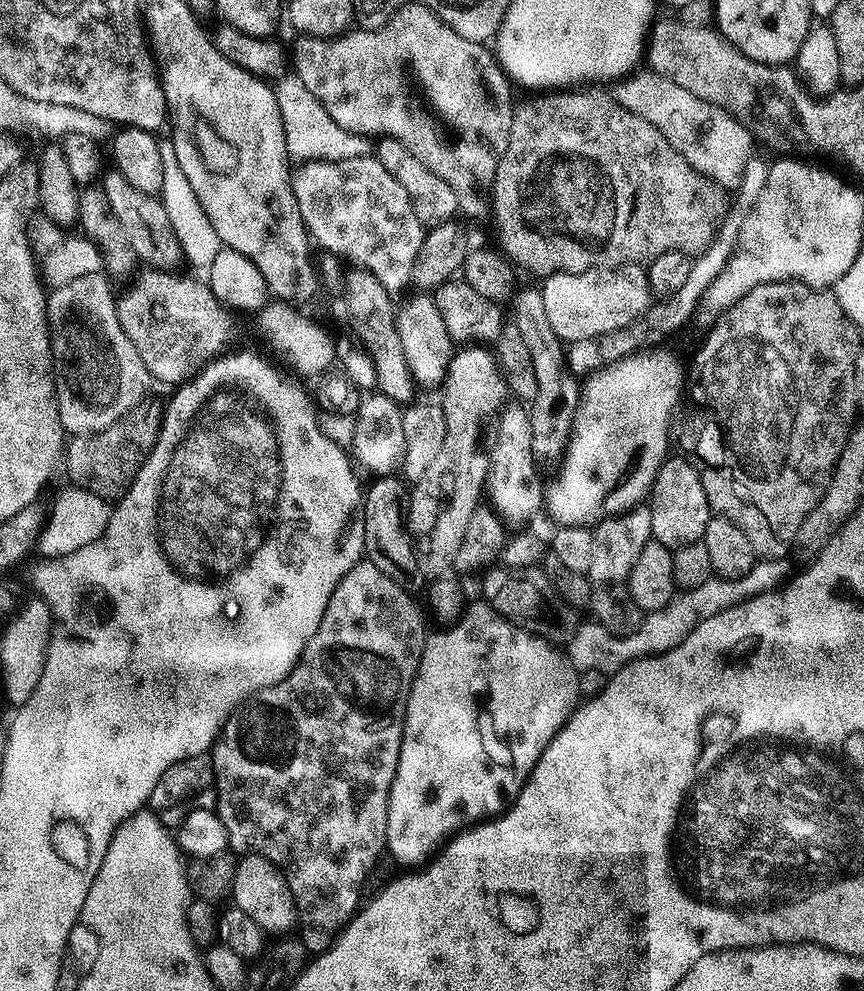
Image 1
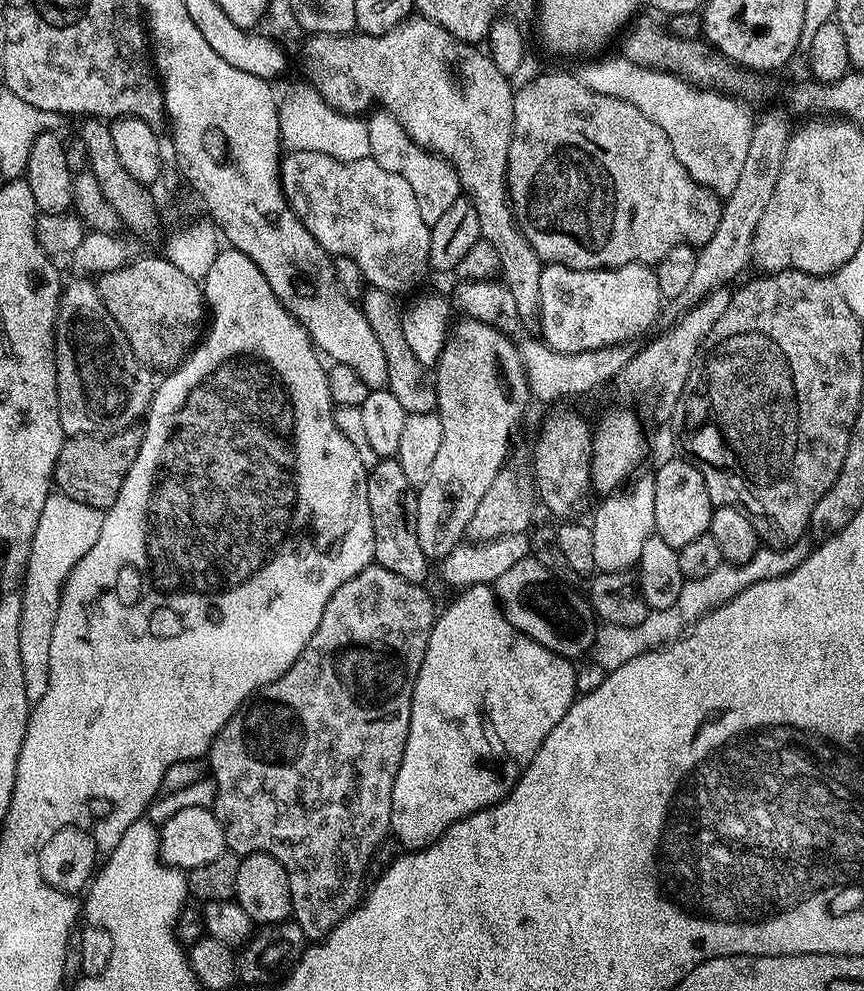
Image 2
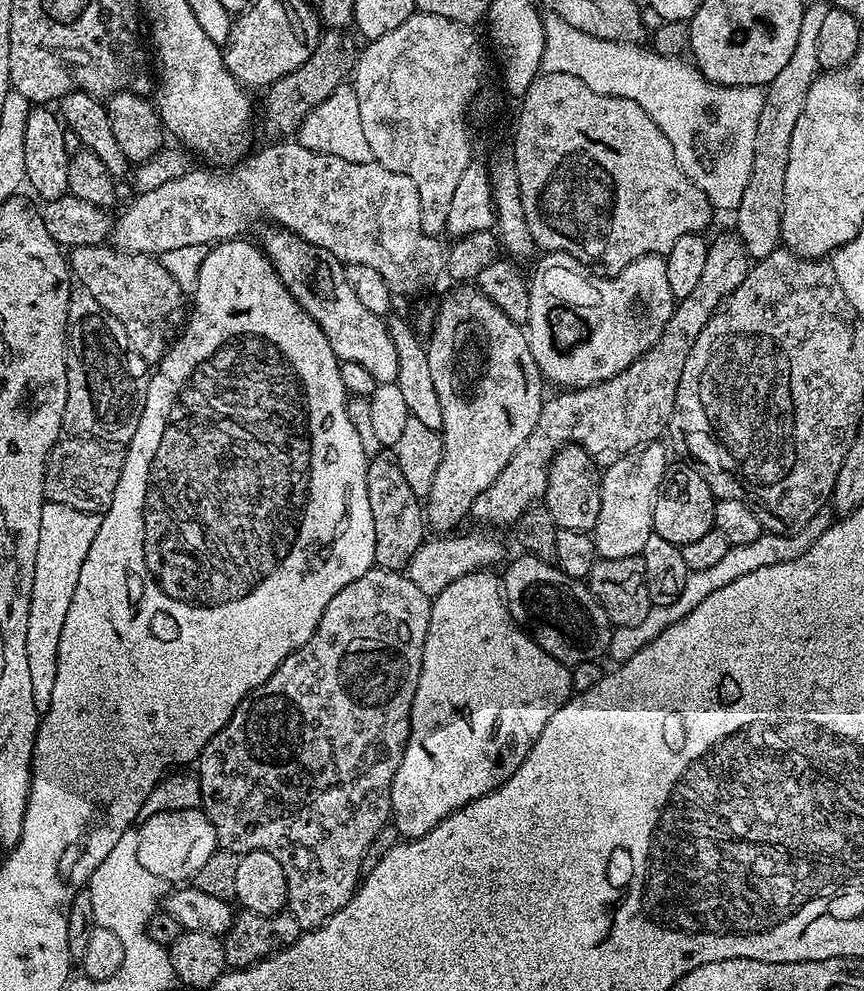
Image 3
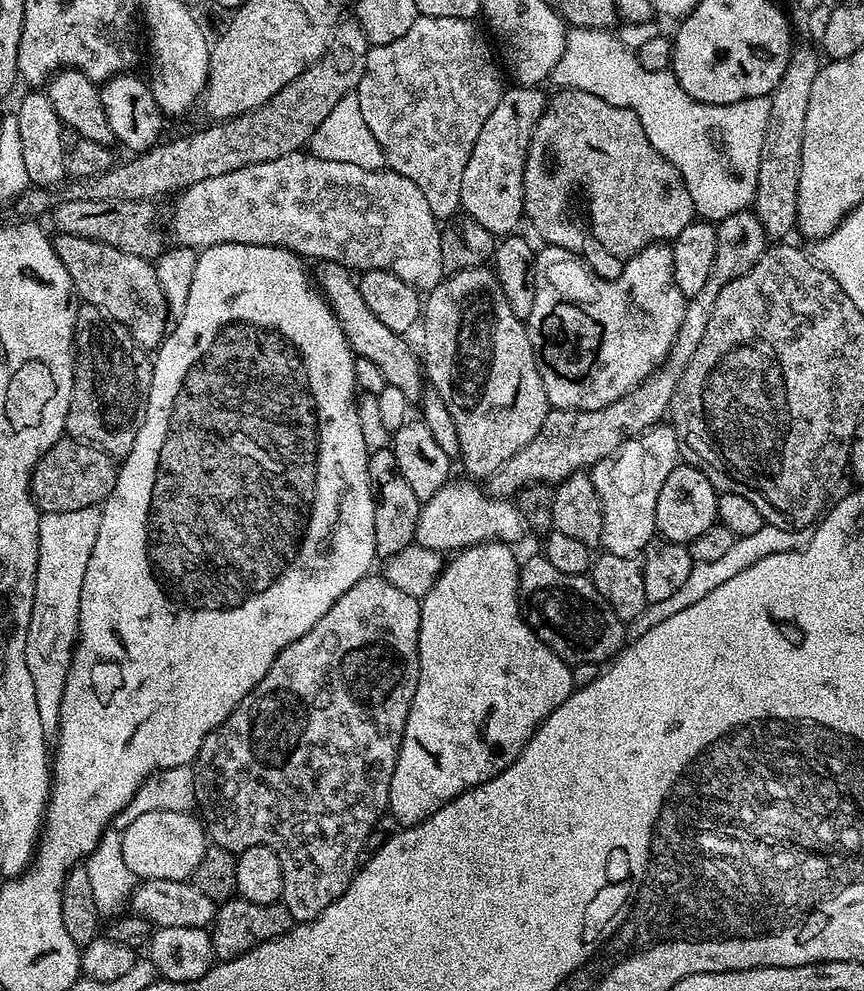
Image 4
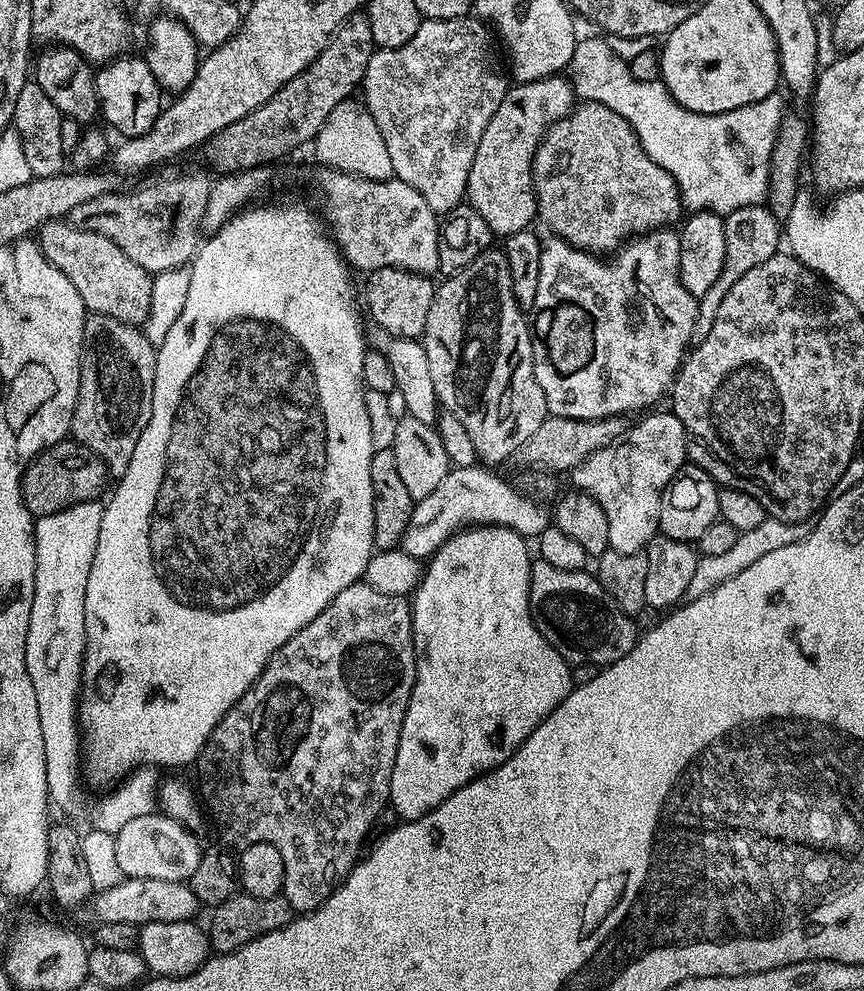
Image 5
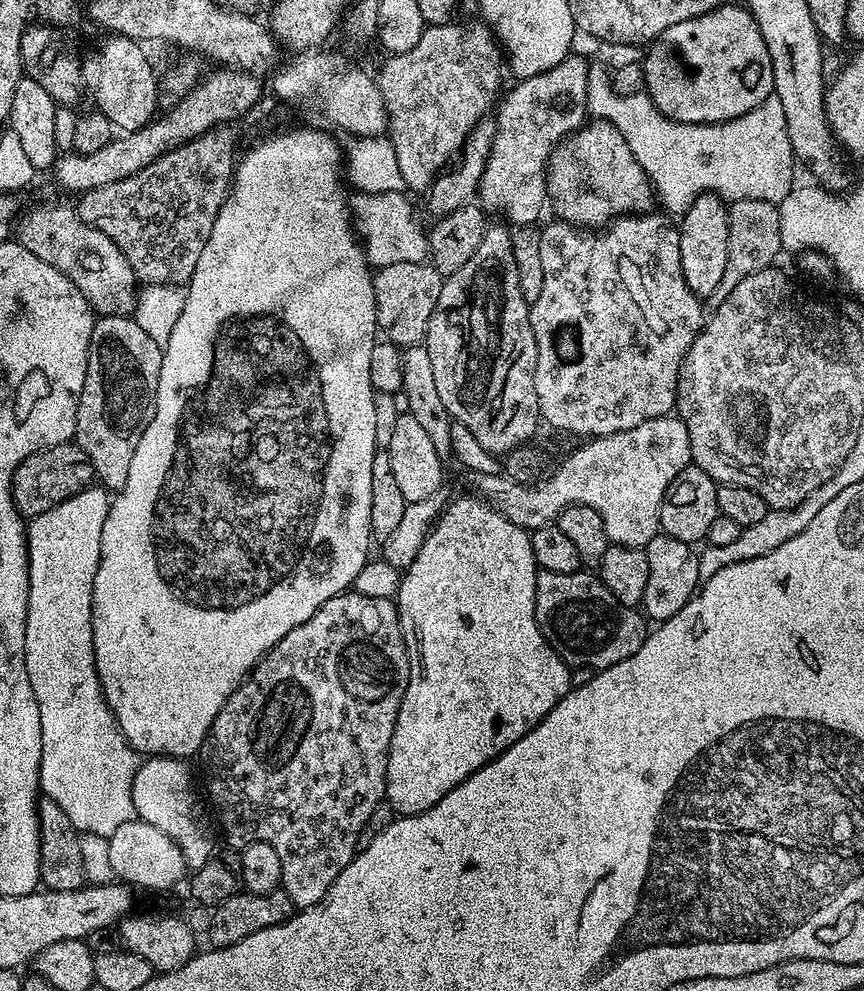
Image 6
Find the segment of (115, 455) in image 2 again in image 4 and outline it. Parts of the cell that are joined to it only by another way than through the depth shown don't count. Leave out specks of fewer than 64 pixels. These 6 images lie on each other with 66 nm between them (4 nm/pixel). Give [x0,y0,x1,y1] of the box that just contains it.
[32,438,117,513]

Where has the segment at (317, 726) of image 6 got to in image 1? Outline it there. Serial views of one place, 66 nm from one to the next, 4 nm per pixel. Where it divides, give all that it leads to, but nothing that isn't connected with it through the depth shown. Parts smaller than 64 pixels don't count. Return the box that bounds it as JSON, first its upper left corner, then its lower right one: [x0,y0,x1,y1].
[210,559,426,954]

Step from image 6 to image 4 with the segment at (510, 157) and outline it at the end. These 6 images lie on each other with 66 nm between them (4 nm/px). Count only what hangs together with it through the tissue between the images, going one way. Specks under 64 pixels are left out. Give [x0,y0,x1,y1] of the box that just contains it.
[460,86,546,238]

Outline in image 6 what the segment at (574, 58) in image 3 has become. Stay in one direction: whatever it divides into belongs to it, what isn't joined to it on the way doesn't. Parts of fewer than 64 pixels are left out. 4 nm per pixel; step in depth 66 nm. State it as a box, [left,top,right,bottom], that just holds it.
[586,66,794,217]

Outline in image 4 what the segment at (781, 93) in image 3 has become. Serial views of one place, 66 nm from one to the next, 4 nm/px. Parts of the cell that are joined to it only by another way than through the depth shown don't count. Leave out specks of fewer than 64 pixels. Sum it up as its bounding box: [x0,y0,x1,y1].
[752,45,820,240]

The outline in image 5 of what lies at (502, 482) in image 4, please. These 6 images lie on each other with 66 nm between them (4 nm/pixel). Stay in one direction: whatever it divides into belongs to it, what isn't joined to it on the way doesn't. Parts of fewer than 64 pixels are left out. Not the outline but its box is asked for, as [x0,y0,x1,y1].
[518,204,782,474]

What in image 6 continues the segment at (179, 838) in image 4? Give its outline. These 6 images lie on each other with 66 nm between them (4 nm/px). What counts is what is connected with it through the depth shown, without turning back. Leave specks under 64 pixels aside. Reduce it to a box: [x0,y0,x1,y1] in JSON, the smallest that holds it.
[108,818,186,892]

